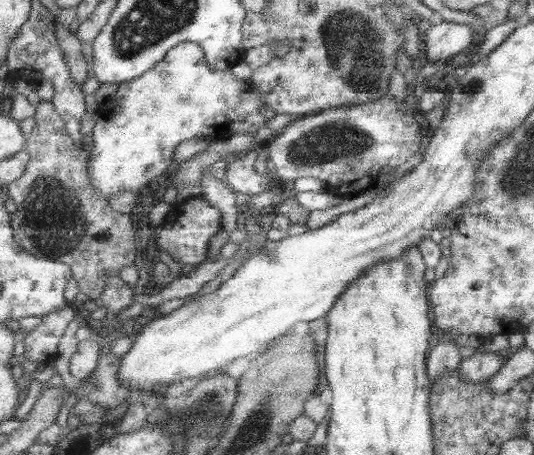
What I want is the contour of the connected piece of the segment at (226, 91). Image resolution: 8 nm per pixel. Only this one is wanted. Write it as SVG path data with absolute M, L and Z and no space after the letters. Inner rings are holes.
M181 43L177 47L173 47L168 53L165 59L157 66L151 68L145 74L142 74L138 79L133 79L128 83L121 83L117 86L117 92L112 97L107 97L97 104L97 114L98 119L96 120L91 133L92 147L88 149L89 151L89 180L91 180L91 186L100 192L105 198L110 199L111 196L118 195L119 192L138 192L139 188L143 188L144 185L152 186L156 181L166 180L170 172L174 169L175 161L173 161L173 154L177 150L177 146L185 140L191 140L191 138L200 138L205 142L213 142L216 140L227 140L236 133L257 133L259 128L263 128L267 124L267 118L265 113L263 113L264 104L266 104L265 99L262 94L258 91L258 88L250 80L243 80L237 78L235 74L230 69L227 70L215 70L211 68L206 61L206 56L202 47L195 43ZM103 106L107 106L107 110L113 108L113 114L109 116L109 120L105 122L105 126L97 128L97 130L105 130L105 136L99 136L99 134L93 134L95 132L95 126L101 118L99 110L103 110Z

